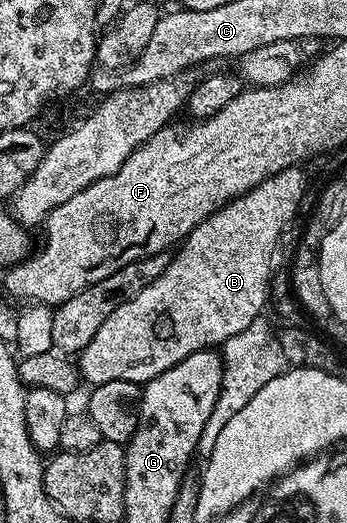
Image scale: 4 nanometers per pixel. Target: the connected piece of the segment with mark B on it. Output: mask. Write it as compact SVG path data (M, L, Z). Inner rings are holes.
M299 167L282 169L277 175L257 183L257 187L253 187L245 195L234 197L232 201L219 208L216 213L210 213L201 223L197 223L197 227L193 227L191 234L183 238L181 244L174 250L172 259L165 267L165 271L161 271L161 275L157 275L157 279L153 279L153 283L149 283L149 287L145 287L145 291L137 291L137 295L133 295L133 299L121 303L121 307L117 307L117 311L113 311L113 315L109 315L109 319L105 319L105 323L101 323L97 335L93 335L93 339L89 339L89 343L82 353L78 354L77 368L80 378L84 382L88 381L88 386L91 387L101 383L113 383L114 381L146 383L152 381L157 375L161 375L161 371L169 371L169 367L181 363L181 359L185 359L197 351L222 346L224 341L228 341L233 335L237 335L237 331L245 331L245 327L249 327L249 323L260 320L262 313L259 312L262 311L263 305L265 309L269 301L273 270L271 256L274 255L275 248L279 245L279 236L286 231L287 224L294 219L295 212L298 211L299 204L303 201L303 192L307 189L307 177L302 173L303 171Z

